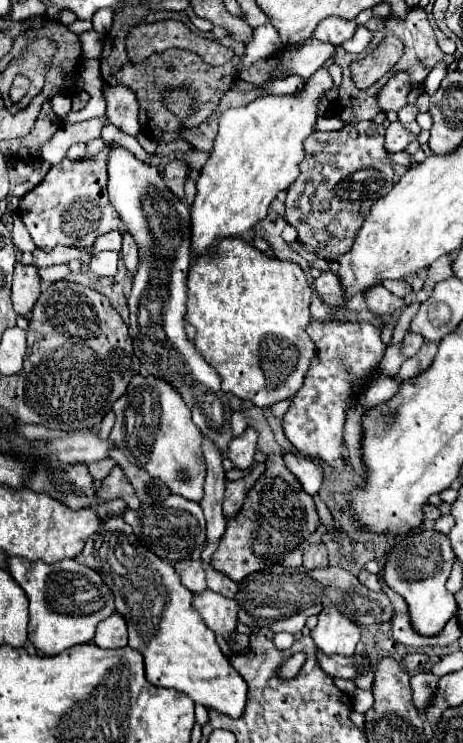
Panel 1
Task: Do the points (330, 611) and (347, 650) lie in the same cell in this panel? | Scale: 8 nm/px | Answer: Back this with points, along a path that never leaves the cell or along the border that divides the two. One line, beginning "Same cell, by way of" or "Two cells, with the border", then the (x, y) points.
Same cell, by way of (333, 633)

